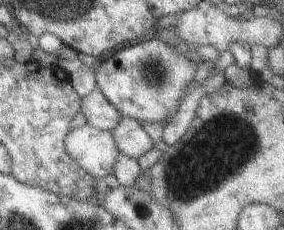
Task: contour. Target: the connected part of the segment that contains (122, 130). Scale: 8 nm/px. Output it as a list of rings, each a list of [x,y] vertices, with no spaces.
[[[121,116],[112,133],[119,152],[133,159],[139,159],[154,147],[153,140],[136,119]]]

